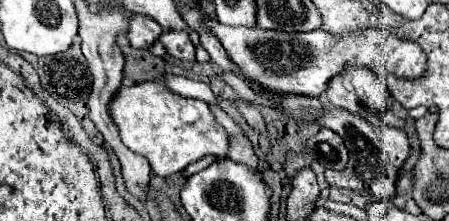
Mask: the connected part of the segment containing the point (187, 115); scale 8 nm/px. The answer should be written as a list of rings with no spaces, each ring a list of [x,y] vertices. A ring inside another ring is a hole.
[[[155,81],[119,87],[109,105],[109,115],[113,115],[113,121],[117,123],[121,141],[135,153],[147,157],[153,173],[159,177],[173,175],[209,153],[225,157],[231,145],[231,135],[217,123],[207,103],[181,97]]]

